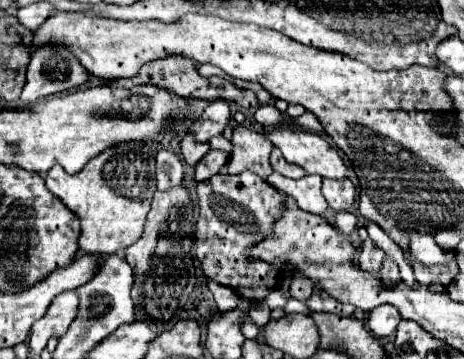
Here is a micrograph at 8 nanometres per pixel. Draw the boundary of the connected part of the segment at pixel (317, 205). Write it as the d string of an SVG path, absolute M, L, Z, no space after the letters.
M272 173L266 181L272 187L276 187L278 191L292 195L298 201L298 207L308 211L308 213L322 215L328 209L328 203L320 191L320 185L322 185L320 175L306 175L306 177L294 181L294 179L288 179L280 173Z

